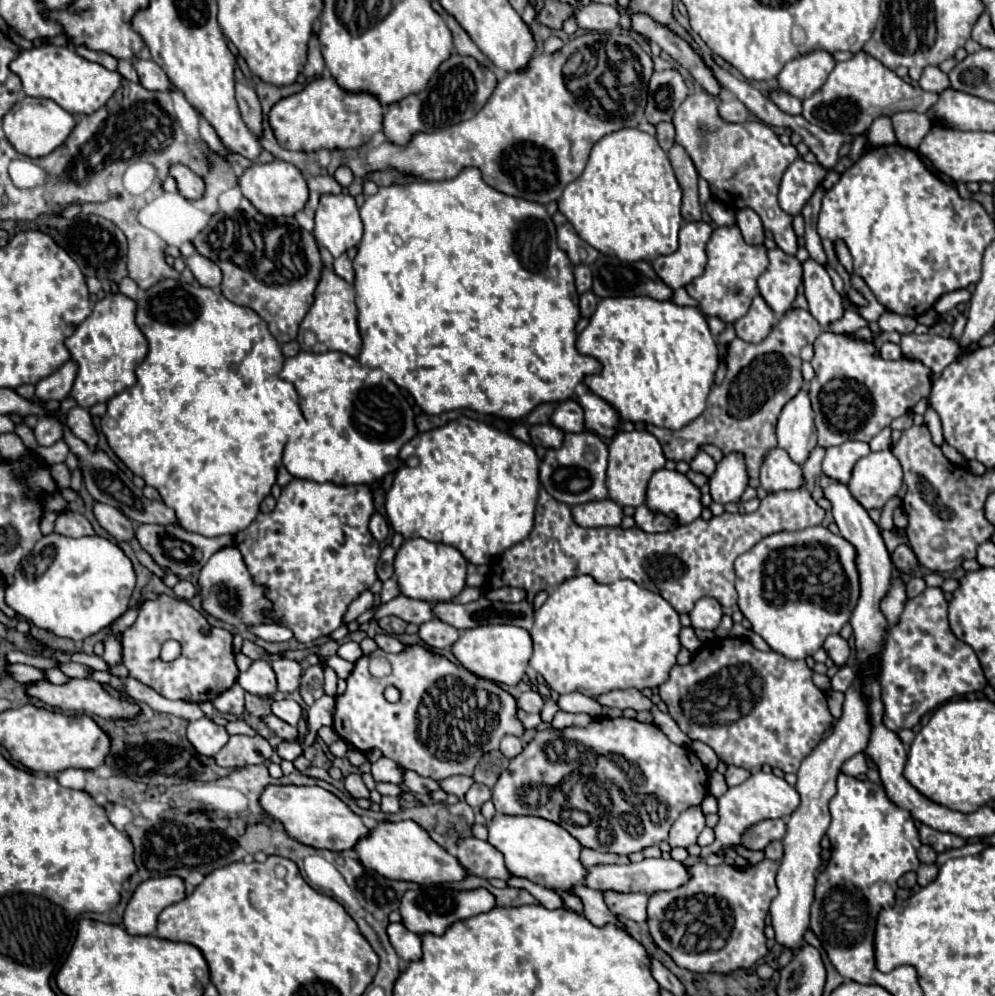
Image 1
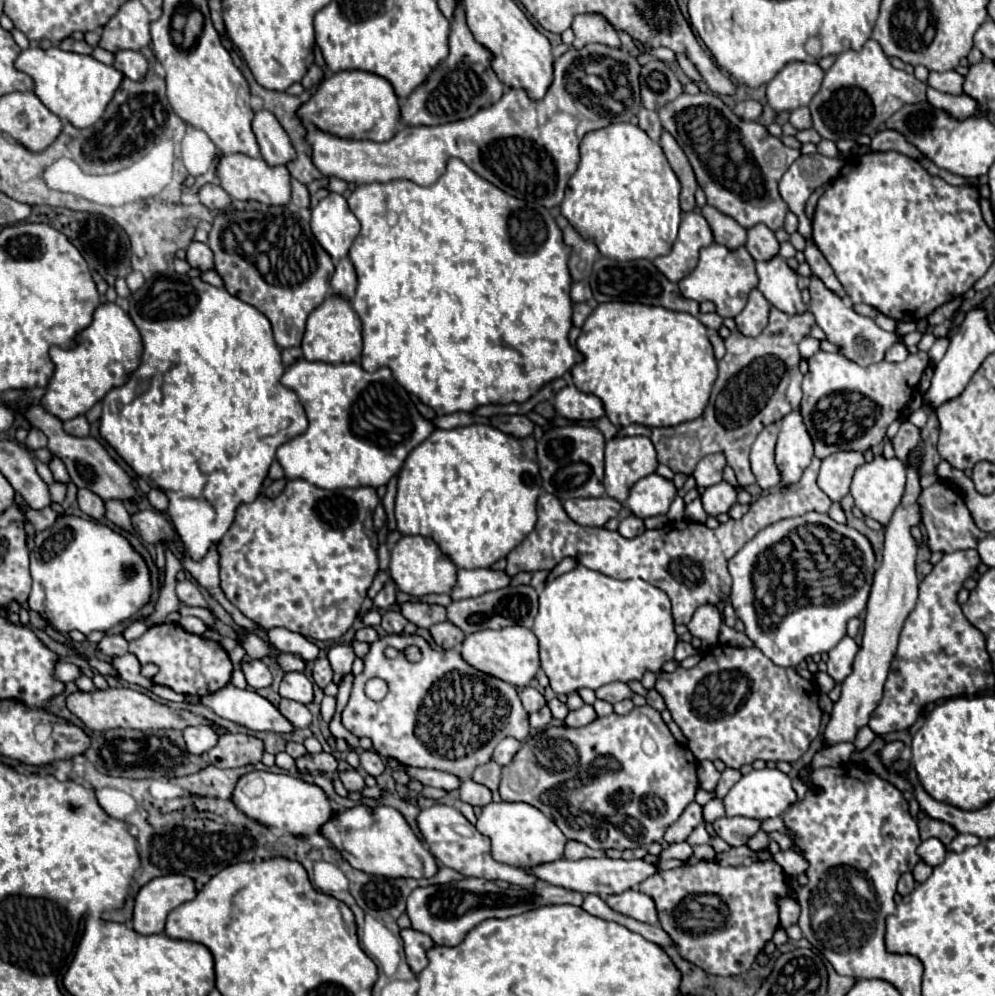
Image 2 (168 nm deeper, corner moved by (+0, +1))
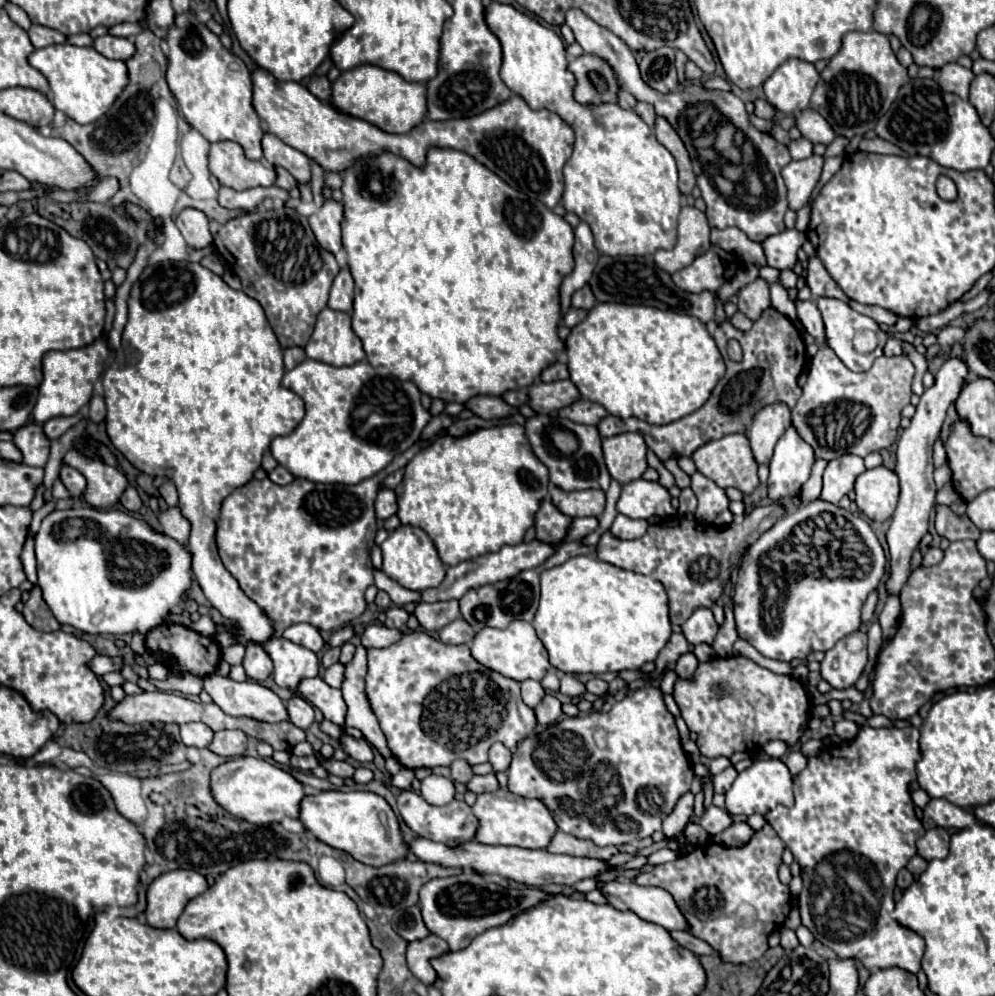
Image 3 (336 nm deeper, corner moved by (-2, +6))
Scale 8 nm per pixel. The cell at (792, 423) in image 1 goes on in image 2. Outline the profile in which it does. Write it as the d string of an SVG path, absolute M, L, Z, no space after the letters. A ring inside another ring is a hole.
M790 412L780 420L780 436L776 444L776 466L780 470L780 486L792 486L802 478L804 468L814 456L812 440L802 424L800 412Z

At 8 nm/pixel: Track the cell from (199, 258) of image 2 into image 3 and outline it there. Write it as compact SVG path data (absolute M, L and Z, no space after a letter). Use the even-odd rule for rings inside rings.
M184 209L176 219L176 227L184 235L192 249L204 249L212 245L212 235L208 229L208 217L198 209Z

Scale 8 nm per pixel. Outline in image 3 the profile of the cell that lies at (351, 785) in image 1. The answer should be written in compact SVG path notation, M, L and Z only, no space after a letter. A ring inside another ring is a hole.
M322 761L322 765L328 769L328 773L332 773L332 775L336 775L336 777L342 777L342 779L352 777L354 771L356 771L356 769L354 769L350 763L346 763L346 761Z

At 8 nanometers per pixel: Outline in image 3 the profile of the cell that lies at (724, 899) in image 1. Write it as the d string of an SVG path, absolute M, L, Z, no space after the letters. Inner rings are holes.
M766 823L744 847L732 849L718 843L704 849L696 847L672 863L638 875L634 881L666 889L682 911L690 933L706 941L724 963L742 965L760 959L768 951L768 935L784 925L790 913L790 889L778 879L782 851L784 841Z

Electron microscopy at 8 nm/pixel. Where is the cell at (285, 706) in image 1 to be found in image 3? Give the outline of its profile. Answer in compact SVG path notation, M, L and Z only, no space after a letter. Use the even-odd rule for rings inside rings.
M292 697L288 703L286 703L286 709L288 709L288 715L290 715L290 721L300 727L300 729L306 729L314 723L314 709L312 705L302 699L302 697Z

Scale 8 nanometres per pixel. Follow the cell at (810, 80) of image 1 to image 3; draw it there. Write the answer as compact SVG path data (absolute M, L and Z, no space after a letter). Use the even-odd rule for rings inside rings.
M788 59L764 83L766 99L782 113L794 115L810 105L820 75L812 63Z

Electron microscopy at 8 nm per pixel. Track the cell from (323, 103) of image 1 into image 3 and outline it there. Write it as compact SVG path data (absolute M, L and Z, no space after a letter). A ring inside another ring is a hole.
M358 65L354 69L342 71L332 83L332 99L336 111L346 113L356 119L364 119L386 133L408 133L412 125L418 125L426 115L424 85L408 83L398 73L386 71L376 65Z

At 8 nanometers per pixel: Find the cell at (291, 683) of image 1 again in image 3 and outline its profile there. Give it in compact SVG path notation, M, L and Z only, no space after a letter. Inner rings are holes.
M320 677L312 679L302 679L298 687L294 689L300 697L304 697L308 703L318 707L324 715L324 719L336 723L336 725L346 725L346 703L342 699L340 689L334 689L326 685Z

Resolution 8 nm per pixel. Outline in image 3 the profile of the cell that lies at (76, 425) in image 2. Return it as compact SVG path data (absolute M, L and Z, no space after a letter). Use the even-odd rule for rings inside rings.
M76 413L76 415L72 415L72 417L54 417L54 419L50 419L50 421L44 423L44 433L46 433L48 439L58 439L58 437L62 437L68 429L72 429L78 421L82 421L82 419L84 419L82 413Z

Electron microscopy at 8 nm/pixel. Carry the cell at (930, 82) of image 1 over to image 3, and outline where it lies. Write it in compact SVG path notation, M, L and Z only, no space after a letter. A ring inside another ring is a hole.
M948 63L942 69L938 69L940 87L962 99L968 99L968 89L970 89L972 77L974 77L974 73L958 63Z

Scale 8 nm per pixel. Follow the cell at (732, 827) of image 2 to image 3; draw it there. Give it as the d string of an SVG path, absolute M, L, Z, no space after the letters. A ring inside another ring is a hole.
M710 805L704 815L702 815L702 827L714 837L718 833L722 833L724 829L728 829L732 825L732 817L726 813L726 809L714 807Z

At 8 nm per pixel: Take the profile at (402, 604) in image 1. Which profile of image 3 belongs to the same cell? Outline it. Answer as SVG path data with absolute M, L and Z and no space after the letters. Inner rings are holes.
M436 601L436 603L418 603L414 609L414 617L426 631L440 631L444 625L460 617L458 601Z

